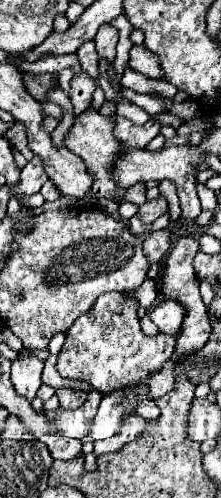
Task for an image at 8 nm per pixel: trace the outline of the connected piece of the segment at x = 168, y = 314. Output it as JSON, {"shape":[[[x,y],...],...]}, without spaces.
{"shape":[[[164,300],[162,304],[154,306],[154,310],[150,312],[150,318],[160,328],[160,332],[174,334],[180,330],[180,324],[184,318],[184,308],[174,300]]]}

